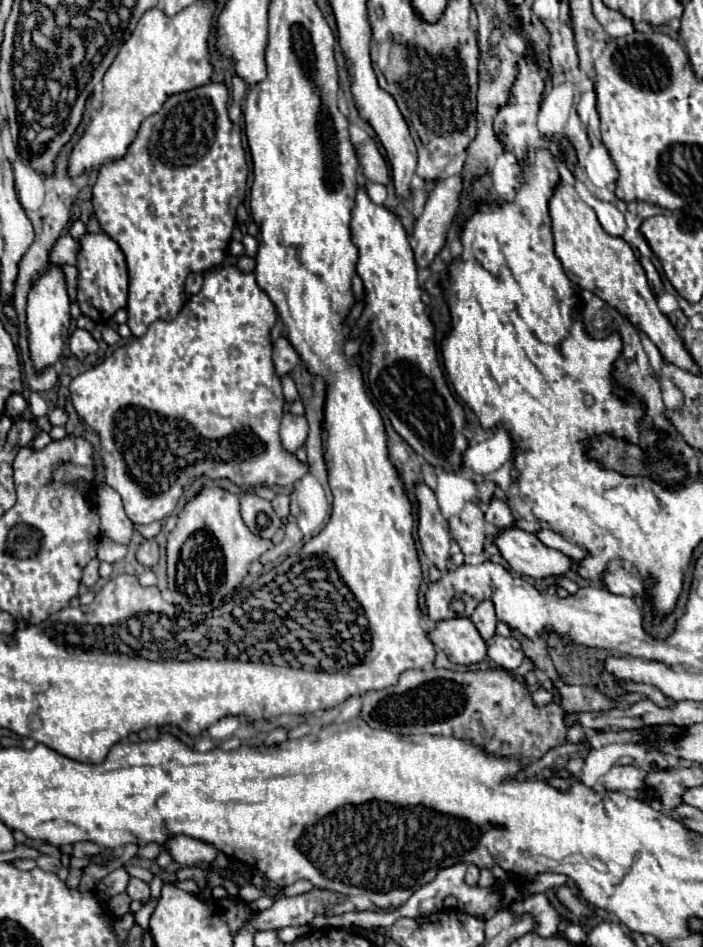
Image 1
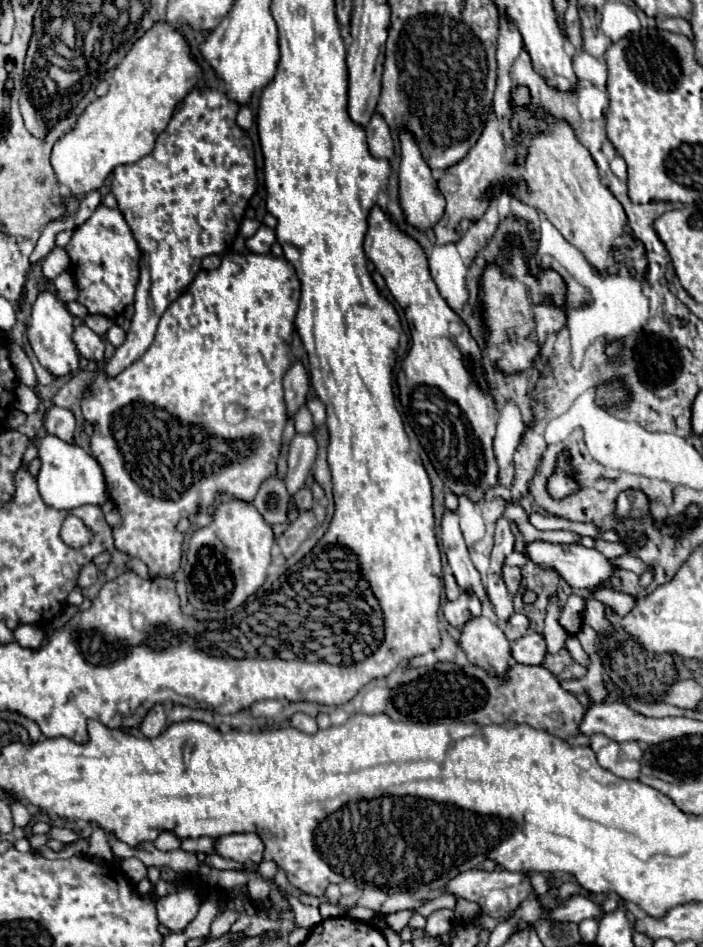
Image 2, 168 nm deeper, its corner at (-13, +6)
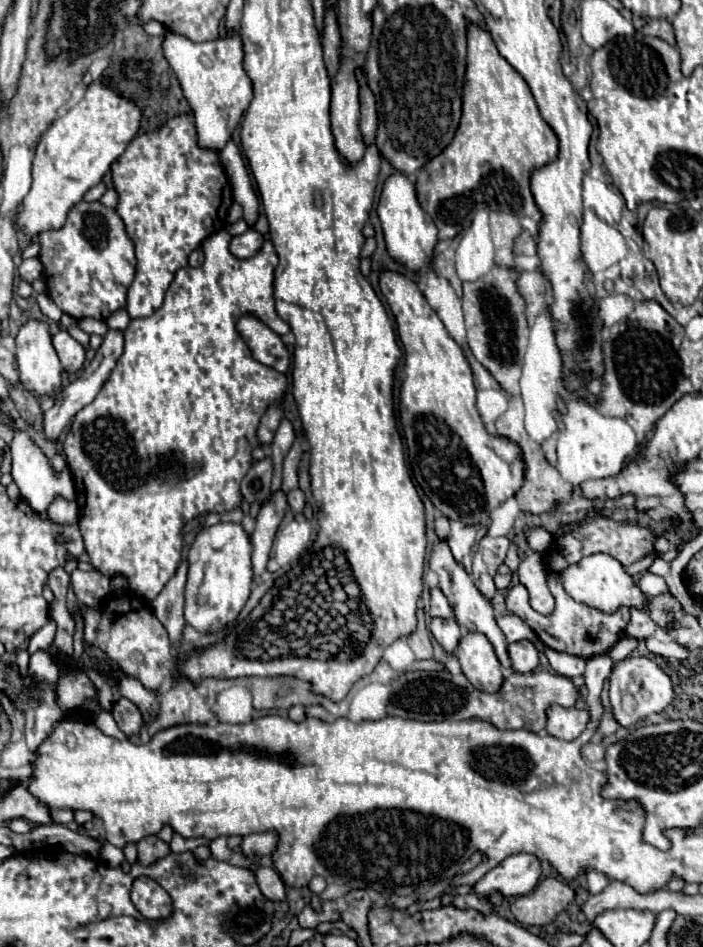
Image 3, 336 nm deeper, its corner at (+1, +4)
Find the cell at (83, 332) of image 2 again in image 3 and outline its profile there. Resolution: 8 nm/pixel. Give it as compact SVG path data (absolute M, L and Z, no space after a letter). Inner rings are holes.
M64 330L52 336L52 346L58 352L58 358L62 362L62 368L68 374L76 374L84 366L84 348Z

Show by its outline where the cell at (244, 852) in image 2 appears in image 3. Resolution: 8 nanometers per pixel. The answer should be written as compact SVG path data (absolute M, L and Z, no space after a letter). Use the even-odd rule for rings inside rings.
M258 832L258 834L248 834L244 836L242 842L242 852L250 858L254 856L264 856L272 854L278 844L278 834L276 832Z

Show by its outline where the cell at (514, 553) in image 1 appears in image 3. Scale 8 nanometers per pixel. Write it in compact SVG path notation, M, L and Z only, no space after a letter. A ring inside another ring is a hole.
M592 554L592 556L582 558L578 564L570 566L562 574L562 578L564 578L564 590L576 602L582 602L582 604L586 604L590 608L596 608L600 612L614 614L622 606L644 610L646 596L642 594L642 590L638 588L638 584L632 580L632 576L624 570L624 566L616 558L612 558L608 554Z

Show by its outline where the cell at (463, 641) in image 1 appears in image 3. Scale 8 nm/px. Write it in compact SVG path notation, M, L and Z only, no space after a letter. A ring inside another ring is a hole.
M468 632L456 648L456 658L460 660L464 676L474 688L488 694L496 694L500 690L504 682L502 666L484 634Z

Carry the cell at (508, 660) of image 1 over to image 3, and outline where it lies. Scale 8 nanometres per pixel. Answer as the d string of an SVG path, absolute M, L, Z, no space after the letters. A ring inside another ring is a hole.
M530 640L508 644L508 654L512 660L512 668L520 674L528 674L538 668L538 650Z

